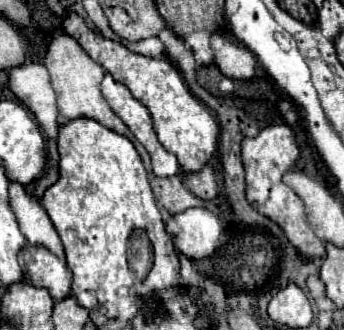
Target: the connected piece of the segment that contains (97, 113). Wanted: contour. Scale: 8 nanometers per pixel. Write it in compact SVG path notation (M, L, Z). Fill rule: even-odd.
M67 34L55 36L51 40L51 44L49 44L49 48L47 48L45 66L47 66L49 74L51 74L51 84L53 84L53 90L57 94L59 114L63 114L67 120L75 120L75 118L91 118L91 120L97 120L105 128L109 128L109 130L113 130L113 132L129 138L135 144L141 160L147 166L147 152L135 140L135 136L131 134L131 130L121 122L121 118L115 116L115 112L109 108L109 104L105 102L105 98L101 94L101 80L105 76L105 70L101 68L101 64L97 64L95 60L91 60L85 54L85 50L79 46L79 42L75 42L75 38L71 38Z

